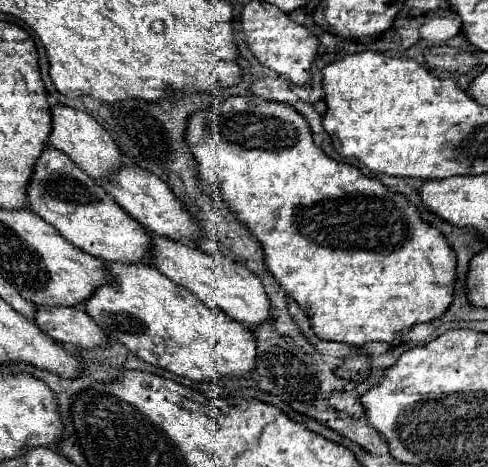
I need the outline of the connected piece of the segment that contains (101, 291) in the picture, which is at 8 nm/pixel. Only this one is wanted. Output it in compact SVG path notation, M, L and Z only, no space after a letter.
M104 262L104 264L110 282L94 290L94 294L84 302L84 310L104 330L104 334L110 340L124 344L132 354L136 354L144 362L170 370L178 376L186 376L190 380L210 380L218 376L240 378L254 368L256 340L250 328L232 320L222 310L206 306L194 294L180 288L178 284L174 284L148 264L122 264L122 262Z

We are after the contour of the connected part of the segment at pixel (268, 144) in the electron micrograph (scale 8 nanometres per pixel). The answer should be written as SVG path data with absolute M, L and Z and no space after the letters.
M230 96L222 104L216 104L214 108L206 108L206 112L198 112L198 116L190 116L190 124L186 128L186 144L194 156L196 172L198 172L196 174L198 186L202 188L202 192L210 196L212 186L218 188L220 196L224 198L226 206L234 212L236 220L244 224L250 230L250 234L262 244L266 268L272 272L282 292L294 302L298 302L298 306L308 314L310 326L314 328L320 340L346 342L352 346L362 346L366 342L392 342L402 330L408 330L410 326L420 324L420 322L436 320L450 306L452 292L454 292L456 258L448 242L444 240L444 236L436 228L428 226L420 218L418 210L410 206L404 196L392 192L392 198L390 198L390 190L382 182L364 176L356 166L328 158L320 148L316 148L306 120L290 104L270 102L258 96Z

